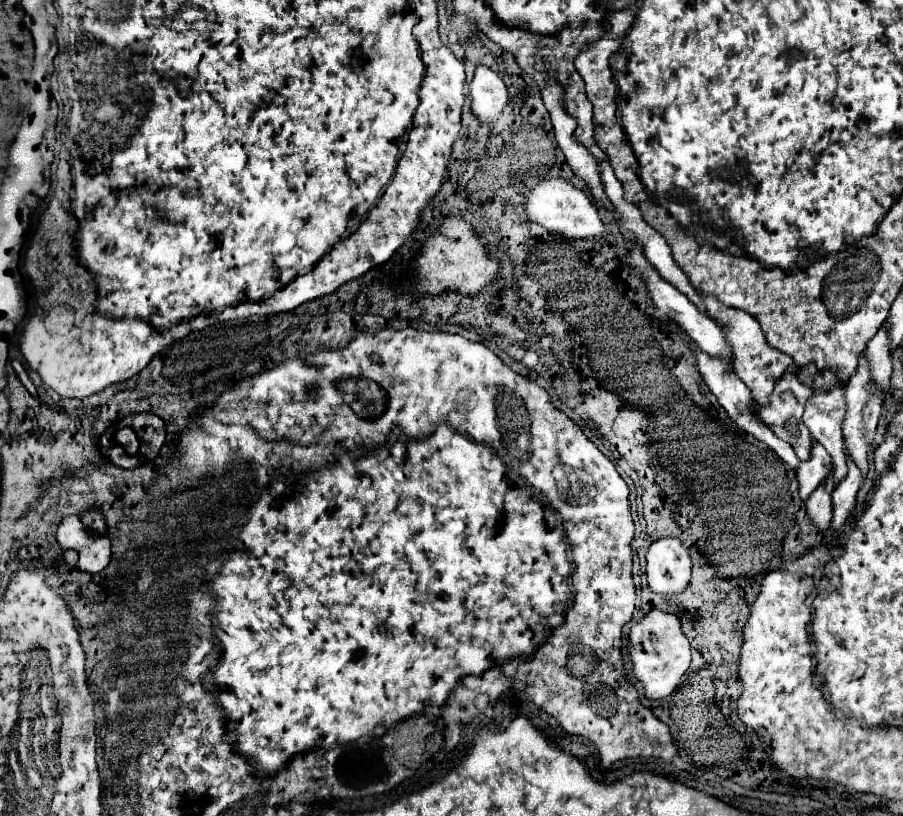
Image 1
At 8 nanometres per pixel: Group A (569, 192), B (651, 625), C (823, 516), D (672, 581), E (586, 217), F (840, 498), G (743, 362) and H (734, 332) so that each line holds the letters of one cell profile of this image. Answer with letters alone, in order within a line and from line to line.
A E
B
C
D
F
G H

